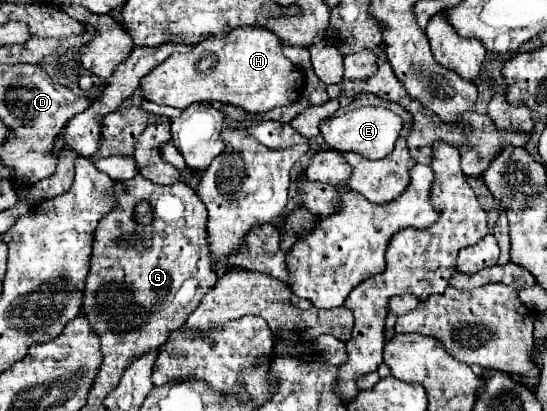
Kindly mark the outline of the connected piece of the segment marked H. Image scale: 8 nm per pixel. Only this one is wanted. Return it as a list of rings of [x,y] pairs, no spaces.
[[[238,27],[226,37],[210,37],[188,53],[174,53],[140,79],[144,99],[184,109],[198,101],[222,101],[250,113],[266,113],[298,101],[304,93],[302,71],[284,57],[282,43],[264,27]]]

